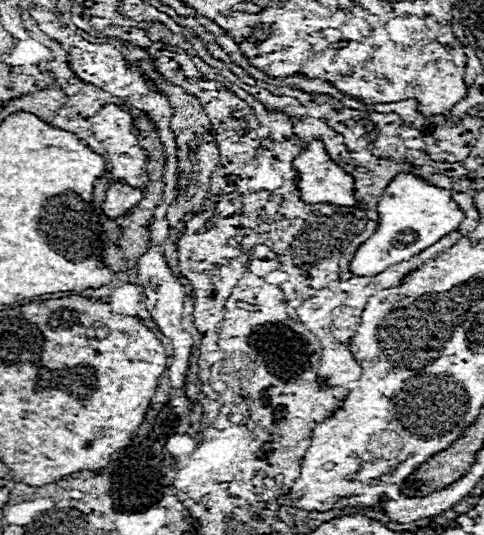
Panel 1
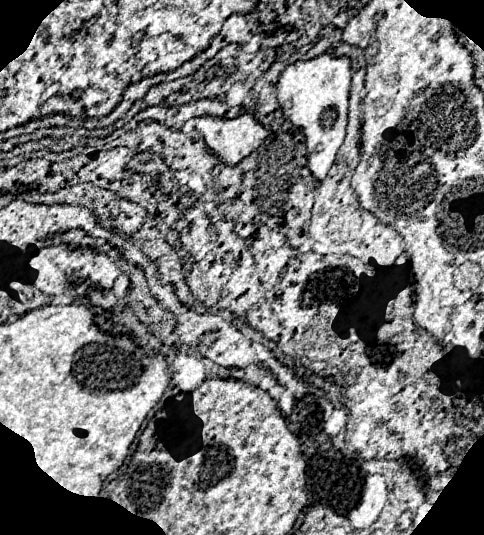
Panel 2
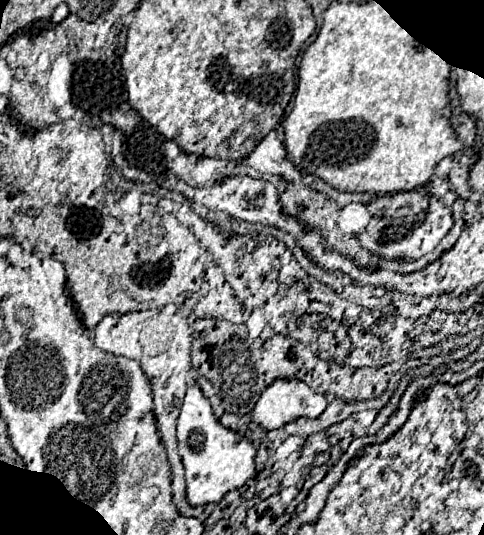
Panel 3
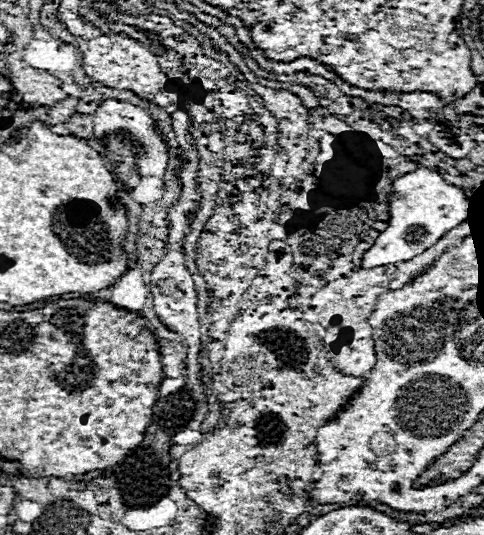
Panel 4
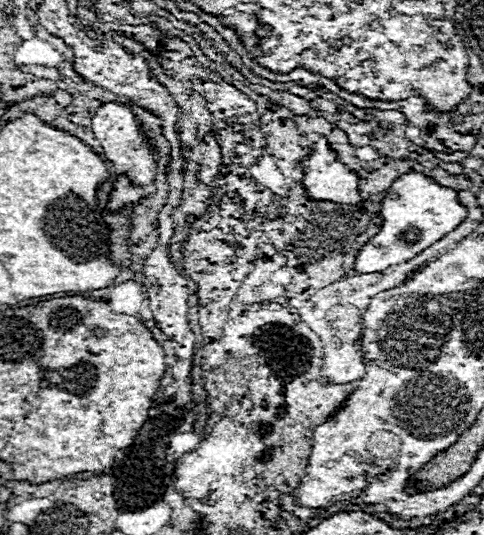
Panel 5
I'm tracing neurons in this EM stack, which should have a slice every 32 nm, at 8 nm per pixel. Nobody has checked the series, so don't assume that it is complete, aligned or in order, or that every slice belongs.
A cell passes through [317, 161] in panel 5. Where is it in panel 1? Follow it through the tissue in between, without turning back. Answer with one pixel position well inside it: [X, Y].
[322, 180]

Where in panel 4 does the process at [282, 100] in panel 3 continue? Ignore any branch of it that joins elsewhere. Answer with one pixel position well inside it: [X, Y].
[67, 390]

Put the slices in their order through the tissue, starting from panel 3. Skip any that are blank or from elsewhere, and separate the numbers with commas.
3, 4, 2, 5, 1

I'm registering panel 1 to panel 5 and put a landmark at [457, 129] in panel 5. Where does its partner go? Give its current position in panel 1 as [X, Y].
[457, 129]

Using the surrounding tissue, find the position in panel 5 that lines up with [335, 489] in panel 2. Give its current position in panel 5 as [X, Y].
[135, 483]

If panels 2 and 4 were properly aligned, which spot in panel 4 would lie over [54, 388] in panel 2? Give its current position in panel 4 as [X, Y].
[28, 203]

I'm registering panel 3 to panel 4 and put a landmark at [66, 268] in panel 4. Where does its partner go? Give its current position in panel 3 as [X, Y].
[319, 109]

